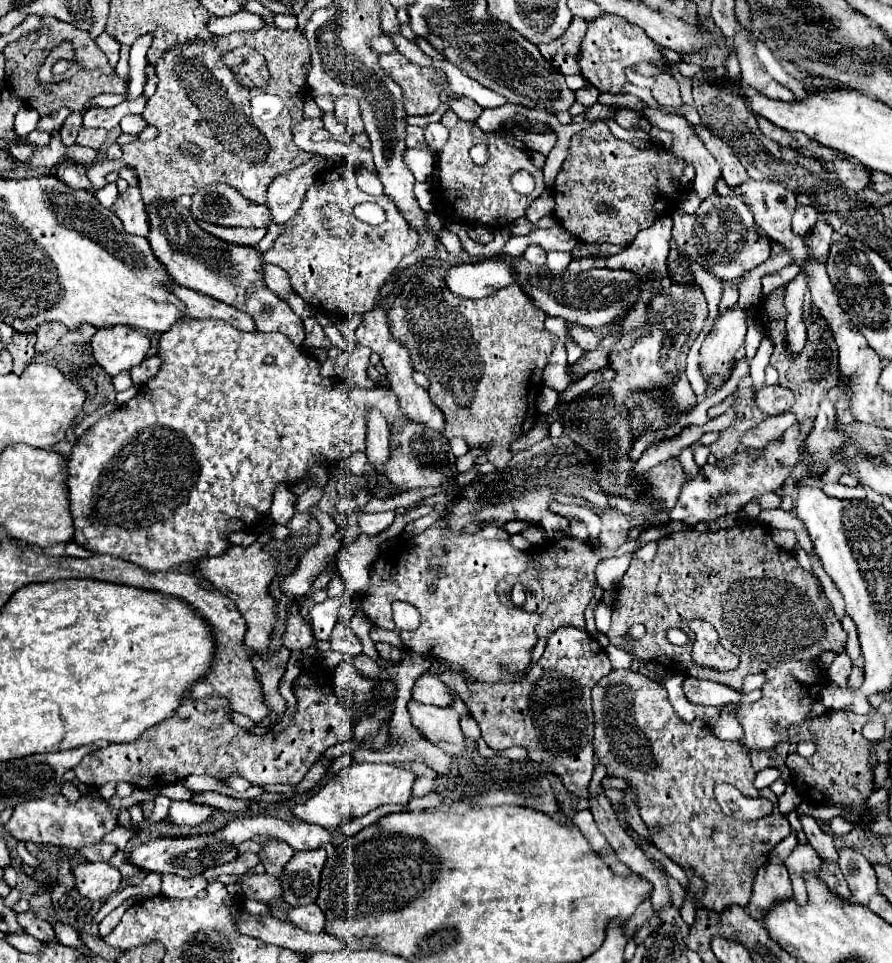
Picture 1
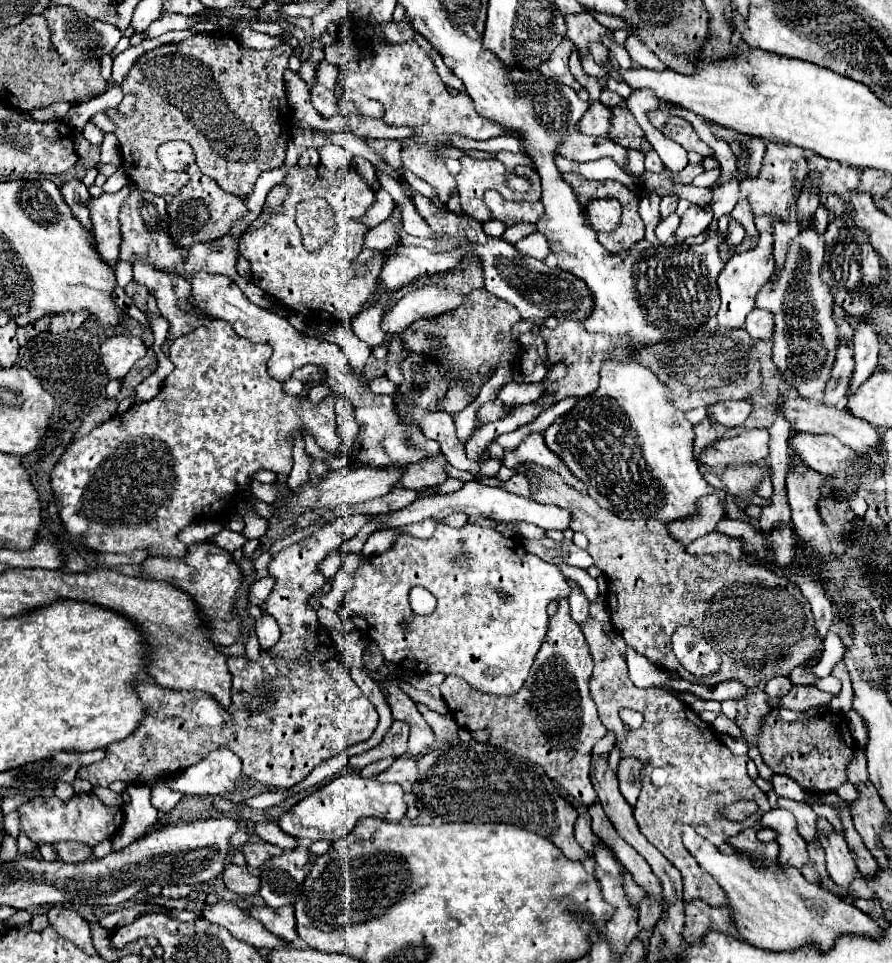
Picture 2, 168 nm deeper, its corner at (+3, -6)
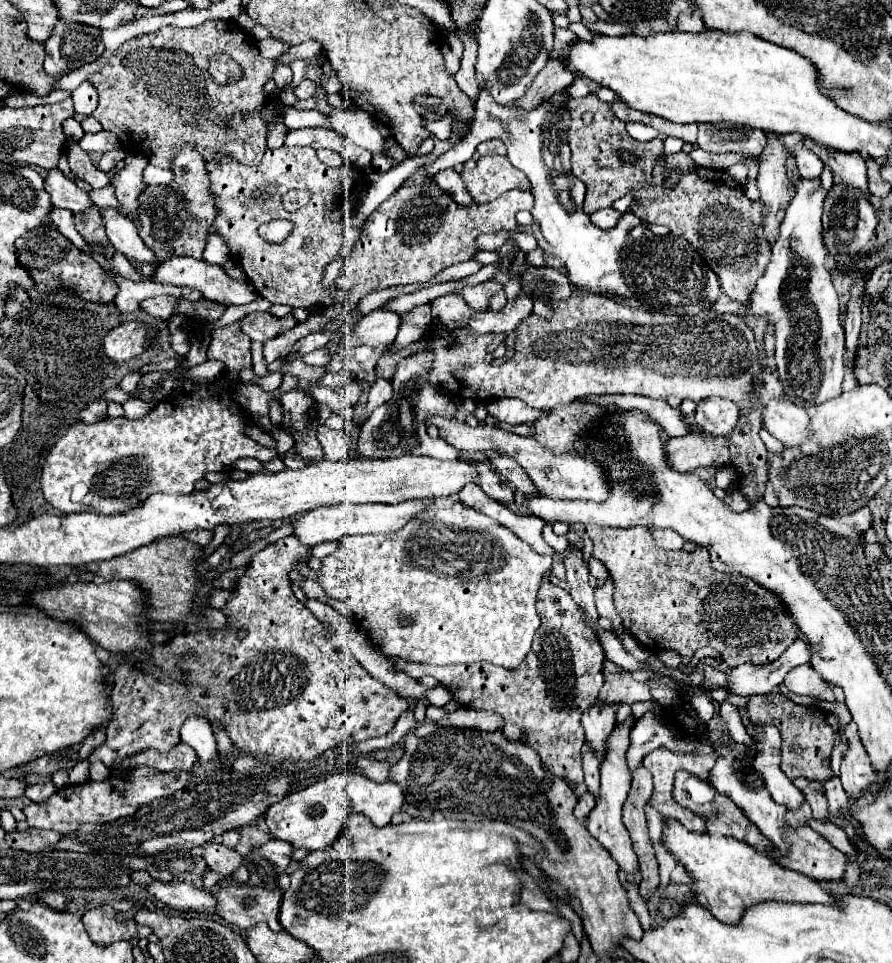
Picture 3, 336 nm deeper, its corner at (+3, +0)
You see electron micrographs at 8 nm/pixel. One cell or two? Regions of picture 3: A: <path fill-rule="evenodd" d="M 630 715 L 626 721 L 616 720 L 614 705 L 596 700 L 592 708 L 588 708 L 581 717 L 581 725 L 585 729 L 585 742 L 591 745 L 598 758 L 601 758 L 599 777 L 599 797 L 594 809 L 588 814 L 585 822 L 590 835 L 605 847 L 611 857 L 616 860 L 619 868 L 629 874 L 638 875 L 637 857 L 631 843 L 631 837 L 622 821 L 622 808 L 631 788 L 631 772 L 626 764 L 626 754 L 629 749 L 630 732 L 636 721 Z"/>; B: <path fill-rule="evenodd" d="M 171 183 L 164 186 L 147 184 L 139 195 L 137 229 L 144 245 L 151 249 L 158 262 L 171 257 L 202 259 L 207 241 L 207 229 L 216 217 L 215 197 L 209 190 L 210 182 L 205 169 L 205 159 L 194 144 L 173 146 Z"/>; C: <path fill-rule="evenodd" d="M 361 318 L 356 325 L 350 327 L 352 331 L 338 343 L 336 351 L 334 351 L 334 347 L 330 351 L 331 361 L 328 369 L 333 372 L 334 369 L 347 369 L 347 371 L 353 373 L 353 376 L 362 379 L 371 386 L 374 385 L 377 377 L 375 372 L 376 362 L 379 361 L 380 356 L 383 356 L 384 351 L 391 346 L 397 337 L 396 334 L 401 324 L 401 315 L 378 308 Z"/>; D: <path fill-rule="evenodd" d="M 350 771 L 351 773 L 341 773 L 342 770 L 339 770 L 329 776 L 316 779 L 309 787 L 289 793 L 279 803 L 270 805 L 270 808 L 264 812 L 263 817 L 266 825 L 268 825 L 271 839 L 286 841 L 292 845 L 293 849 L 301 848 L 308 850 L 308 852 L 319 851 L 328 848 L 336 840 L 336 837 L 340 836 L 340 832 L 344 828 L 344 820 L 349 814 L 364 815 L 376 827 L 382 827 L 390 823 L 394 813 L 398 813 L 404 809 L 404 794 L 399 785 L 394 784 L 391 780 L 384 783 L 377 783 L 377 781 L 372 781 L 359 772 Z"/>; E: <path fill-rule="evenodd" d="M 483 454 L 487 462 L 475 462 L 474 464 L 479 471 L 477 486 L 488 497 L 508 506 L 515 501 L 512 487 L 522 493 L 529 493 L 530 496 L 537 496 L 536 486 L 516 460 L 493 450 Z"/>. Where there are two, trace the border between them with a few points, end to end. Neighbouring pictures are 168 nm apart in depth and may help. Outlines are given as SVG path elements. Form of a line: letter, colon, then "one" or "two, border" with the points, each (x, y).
A: two, border (616, 720), (607, 736), (606, 754), (602, 759)
B: one
C: one
D: one
E: two, border (488, 461), (499, 474), (511, 487)

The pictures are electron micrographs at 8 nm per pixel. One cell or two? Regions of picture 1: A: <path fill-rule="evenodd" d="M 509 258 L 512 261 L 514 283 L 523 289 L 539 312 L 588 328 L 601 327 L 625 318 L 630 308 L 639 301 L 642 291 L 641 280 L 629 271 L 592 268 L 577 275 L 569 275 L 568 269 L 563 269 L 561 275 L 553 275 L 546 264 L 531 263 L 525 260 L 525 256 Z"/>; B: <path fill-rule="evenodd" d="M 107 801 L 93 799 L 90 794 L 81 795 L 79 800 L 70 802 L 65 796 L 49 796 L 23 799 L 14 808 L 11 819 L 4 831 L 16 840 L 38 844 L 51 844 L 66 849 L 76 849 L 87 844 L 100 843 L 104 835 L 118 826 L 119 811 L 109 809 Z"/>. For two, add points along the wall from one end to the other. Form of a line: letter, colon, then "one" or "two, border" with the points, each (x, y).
A: one
B: one

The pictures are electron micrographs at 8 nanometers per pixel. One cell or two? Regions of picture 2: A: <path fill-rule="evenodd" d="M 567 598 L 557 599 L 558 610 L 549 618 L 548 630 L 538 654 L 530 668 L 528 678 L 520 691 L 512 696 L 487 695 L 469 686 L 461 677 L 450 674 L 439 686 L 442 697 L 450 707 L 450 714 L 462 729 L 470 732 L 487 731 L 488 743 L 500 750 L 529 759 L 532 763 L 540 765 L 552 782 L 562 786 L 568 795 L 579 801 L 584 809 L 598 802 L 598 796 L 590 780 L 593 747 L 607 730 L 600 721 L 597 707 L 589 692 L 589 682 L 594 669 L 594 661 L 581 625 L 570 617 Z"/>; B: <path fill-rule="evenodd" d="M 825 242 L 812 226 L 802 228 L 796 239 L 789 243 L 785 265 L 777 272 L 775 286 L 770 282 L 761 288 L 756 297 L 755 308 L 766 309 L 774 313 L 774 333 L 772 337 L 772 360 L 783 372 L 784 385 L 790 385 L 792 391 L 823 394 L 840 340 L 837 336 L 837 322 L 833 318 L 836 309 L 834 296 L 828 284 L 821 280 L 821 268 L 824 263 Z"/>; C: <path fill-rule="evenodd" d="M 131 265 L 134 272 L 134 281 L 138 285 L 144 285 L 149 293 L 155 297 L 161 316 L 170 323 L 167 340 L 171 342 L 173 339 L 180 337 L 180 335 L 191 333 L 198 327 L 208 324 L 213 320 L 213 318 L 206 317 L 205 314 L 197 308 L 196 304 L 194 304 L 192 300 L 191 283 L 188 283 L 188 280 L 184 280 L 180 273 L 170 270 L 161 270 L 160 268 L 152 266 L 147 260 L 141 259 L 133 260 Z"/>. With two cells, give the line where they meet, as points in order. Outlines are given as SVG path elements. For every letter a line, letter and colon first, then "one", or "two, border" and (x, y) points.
A: one
B: one
C: one

